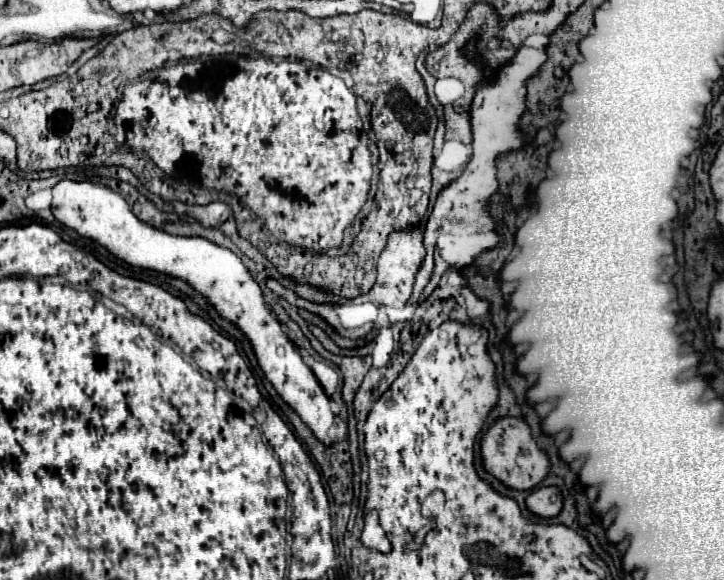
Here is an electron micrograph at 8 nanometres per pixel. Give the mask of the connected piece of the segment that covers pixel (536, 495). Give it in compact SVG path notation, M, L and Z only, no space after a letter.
M540 487L526 497L526 507L542 519L550 519L562 509L562 495L556 487Z

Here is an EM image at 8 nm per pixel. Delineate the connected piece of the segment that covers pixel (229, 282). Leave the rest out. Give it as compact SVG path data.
M62 179L52 187L52 195L54 217L66 227L74 229L78 235L100 243L112 255L134 267L144 265L144 269L184 279L196 291L206 295L224 319L236 323L246 333L266 379L274 385L280 397L302 417L302 421L312 429L312 433L322 445L334 445L332 435L328 435L328 431L334 425L334 413L330 409L328 395L320 387L312 369L302 361L292 339L284 333L272 307L264 301L260 285L254 281L250 271L232 251L204 237L170 235L164 229L148 225L146 221L134 215L134 211L120 193L100 183Z

